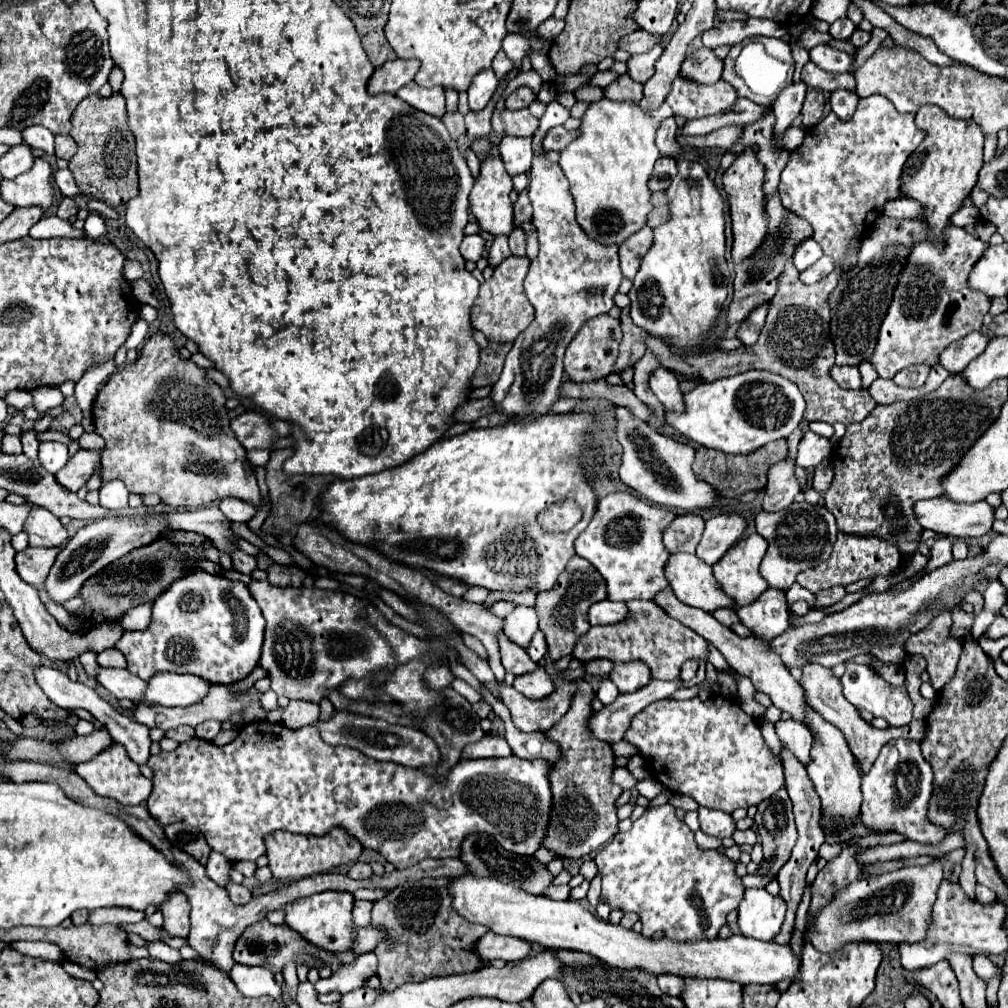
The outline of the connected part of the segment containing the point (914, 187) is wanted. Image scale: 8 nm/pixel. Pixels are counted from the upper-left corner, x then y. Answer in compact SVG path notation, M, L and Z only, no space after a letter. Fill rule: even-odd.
M936 105L920 107L916 125L926 133L926 139L904 163L900 189L904 197L920 201L922 215L916 219L880 217L862 241L856 269L844 273L836 289L830 293L830 337L836 349L836 365L860 365L872 357L880 321L892 303L896 281L908 261L912 245L924 239L940 241L942 231L950 225L950 217L962 207L962 201L978 181L984 147L984 135L978 125L952 119Z

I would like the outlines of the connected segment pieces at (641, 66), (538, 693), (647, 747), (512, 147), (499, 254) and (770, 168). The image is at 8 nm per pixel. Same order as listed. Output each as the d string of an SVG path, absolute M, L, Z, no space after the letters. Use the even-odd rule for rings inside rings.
M656 45L652 51L648 53L642 53L642 55L632 55L630 61L628 61L628 75L638 81L638 83L644 83L648 81L648 77L652 77L652 69L654 69L654 63L656 59L662 55L662 47Z
M538 667L536 673L524 673L514 679L514 689L528 699L544 699L554 691L554 683L544 667Z
M712 695L706 701L700 701L698 697L688 701L656 701L632 719L624 739L636 745L640 755L652 765L652 769L656 769L656 781L674 793L692 797L698 805L708 809L720 809L726 813L732 813L738 807L748 809L784 787L782 761L766 745L756 719L746 715L736 701L722 695Z
M506 135L500 143L500 157L506 165L508 175L528 173L532 161L532 137L510 137Z
M498 237L494 239L492 247L490 247L490 255L488 255L488 267L494 269L494 265L498 265L500 261L510 257L510 249L508 249L508 239L506 237Z
M760 147L758 149L758 159L764 163L766 167L766 183L764 183L764 195L766 201L768 197L772 197L772 193L776 193L778 181L780 181L780 173L788 163L788 155L790 153L774 153L774 147Z

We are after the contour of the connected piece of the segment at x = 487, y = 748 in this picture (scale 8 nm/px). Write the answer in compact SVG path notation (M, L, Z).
M484 737L476 745L468 745L462 759L478 759L478 757L510 757L512 749L502 737Z

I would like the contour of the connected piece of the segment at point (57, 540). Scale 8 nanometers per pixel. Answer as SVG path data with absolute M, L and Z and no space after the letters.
M32 505L32 513L24 523L31 547L62 547L68 541L68 531L62 527L60 519L54 517L48 509Z

